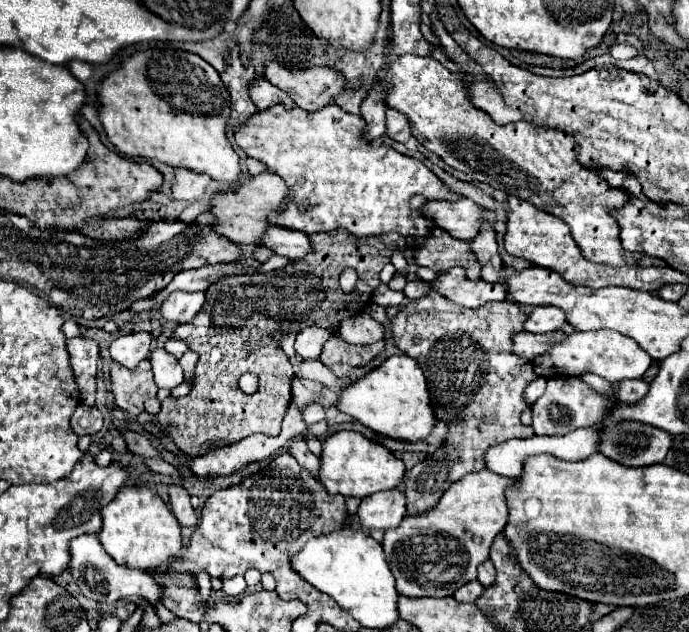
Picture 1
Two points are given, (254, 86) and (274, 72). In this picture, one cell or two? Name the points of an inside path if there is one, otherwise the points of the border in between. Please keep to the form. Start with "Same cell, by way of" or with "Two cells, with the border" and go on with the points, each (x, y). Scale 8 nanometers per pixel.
Two cells, with the border (264, 78), (269, 83), (275, 85), (275, 87), (281, 89), (281, 91), (285, 91), (293, 100), (294, 106)

